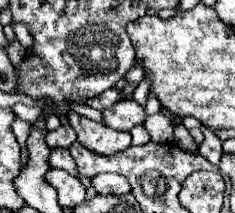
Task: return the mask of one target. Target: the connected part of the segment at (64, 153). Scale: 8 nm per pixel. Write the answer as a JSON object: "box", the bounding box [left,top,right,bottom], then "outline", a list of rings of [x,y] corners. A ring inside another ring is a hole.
{"box":[51,150,81,176],"outline":[[[51,150],[51,168],[63,168],[67,170],[71,176],[81,176],[79,170],[77,170],[77,164],[73,162],[73,156],[69,154],[69,150]]]}

